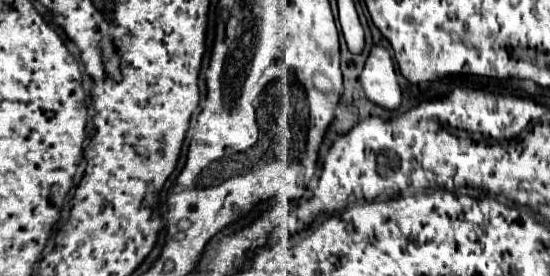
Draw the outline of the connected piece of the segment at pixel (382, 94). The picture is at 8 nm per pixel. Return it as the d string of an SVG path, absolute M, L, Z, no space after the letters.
M374 45L364 71L360 75L362 87L366 97L386 109L398 109L400 107L400 85L398 83L395 64L389 53L382 45Z

